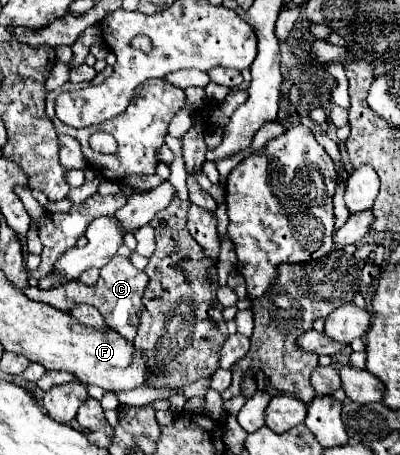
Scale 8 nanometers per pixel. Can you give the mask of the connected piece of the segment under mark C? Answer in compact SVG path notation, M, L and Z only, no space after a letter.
M114 256L104 268L100 268L100 278L96 284L88 286L82 282L68 282L64 286L58 288L50 288L50 290L42 290L42 288L26 288L24 294L30 300L38 300L38 302L46 302L56 310L62 312L70 312L76 304L88 304L98 308L98 312L104 316L106 324L118 332L122 338L126 338L128 344L134 342L138 324L140 324L140 310L142 310L142 292L146 290L148 284L148 276L140 270L136 270L128 258L124 256Z

